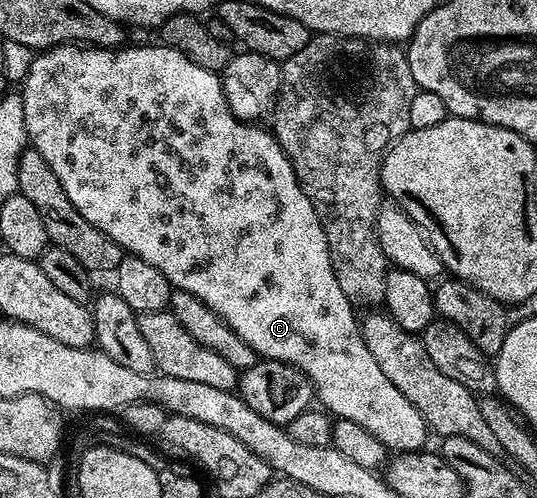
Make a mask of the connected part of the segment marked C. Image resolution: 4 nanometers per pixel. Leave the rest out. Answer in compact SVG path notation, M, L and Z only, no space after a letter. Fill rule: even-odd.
M162 43L155 45L135 45L132 49L120 47L118 49L96 49L85 45L54 45L52 49L45 49L35 53L33 63L29 67L27 76L22 78L21 96L24 103L24 125L27 132L27 140L30 148L36 149L53 167L53 175L61 183L65 195L69 195L69 203L89 219L113 243L117 243L123 249L124 254L145 259L145 263L157 267L161 275L174 288L189 291L189 295L197 295L205 307L209 307L220 317L225 324L253 351L258 353L260 358L268 361L280 361L297 367L311 381L311 387L318 404L328 414L336 418L344 417L360 427L365 427L389 451L395 453L413 453L424 448L423 445L429 438L429 430L421 411L385 379L385 371L369 355L369 347L365 347L365 339L361 332L361 321L355 313L356 306L341 291L341 283L337 283L337 275L333 271L331 252L327 236L323 230L323 224L319 222L317 211L313 203L305 195L305 191L299 186L297 175L289 163L283 148L279 146L274 132L262 129L259 123L242 121L235 118L226 102L223 83L218 73L205 71L205 67L197 67L193 59L185 59L181 51Z

